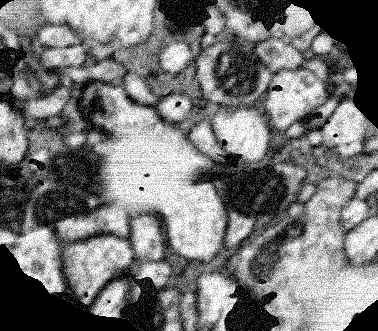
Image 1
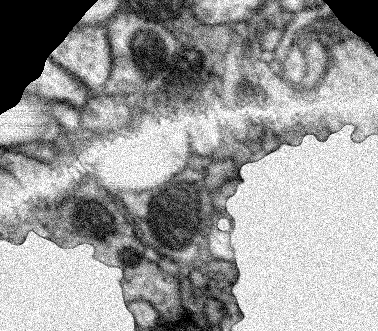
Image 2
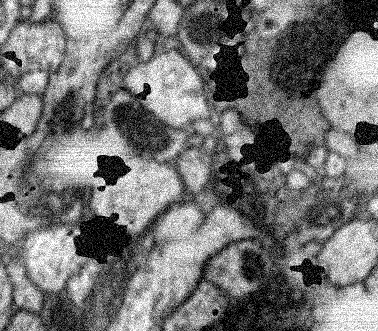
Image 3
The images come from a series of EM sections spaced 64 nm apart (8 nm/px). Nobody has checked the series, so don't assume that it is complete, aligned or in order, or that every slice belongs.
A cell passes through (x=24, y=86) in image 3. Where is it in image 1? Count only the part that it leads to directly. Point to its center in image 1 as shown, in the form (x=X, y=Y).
(x=356, y=212)

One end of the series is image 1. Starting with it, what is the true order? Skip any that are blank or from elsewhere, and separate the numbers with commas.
1, 2, 3

